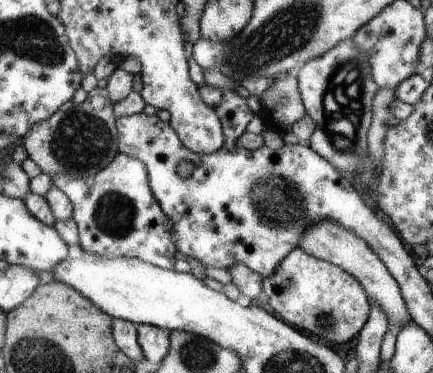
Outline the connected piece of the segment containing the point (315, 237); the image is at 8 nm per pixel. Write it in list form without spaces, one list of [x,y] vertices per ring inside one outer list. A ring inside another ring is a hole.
[[[328,219],[328,221],[318,221],[316,225],[312,225],[300,239],[298,245],[302,251],[306,251],[308,255],[313,255],[321,260],[337,264],[338,267],[345,269],[350,275],[354,276],[361,282],[366,292],[369,292],[370,299],[374,303],[378,303],[382,307],[382,311],[386,311],[389,325],[398,330],[406,323],[412,323],[413,319],[406,309],[406,302],[402,297],[400,285],[394,279],[393,274],[388,270],[381,257],[369,246],[364,239],[360,239],[356,233],[352,233],[350,229],[338,225],[336,221]]]

